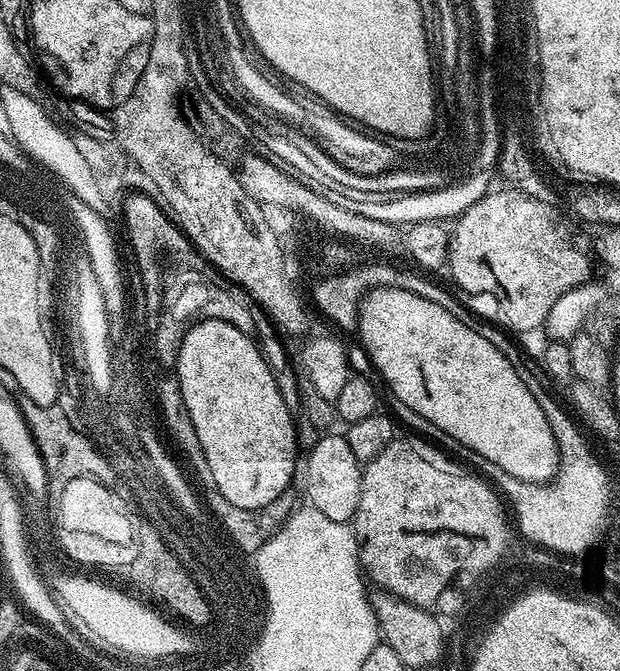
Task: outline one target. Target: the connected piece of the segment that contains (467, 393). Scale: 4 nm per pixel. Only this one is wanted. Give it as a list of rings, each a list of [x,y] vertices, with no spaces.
[[[387,288],[386,290],[373,289],[367,296],[361,299],[358,305],[358,333],[360,332],[360,340],[364,343],[364,348],[368,351],[368,356],[372,359],[374,367],[380,371],[382,379],[388,383],[388,388],[393,393],[395,399],[406,402],[406,406],[410,406],[410,410],[415,410],[417,414],[422,414],[424,423],[438,426],[438,430],[446,430],[446,434],[450,434],[450,438],[458,438],[458,442],[462,446],[470,446],[470,450],[474,450],[478,454],[482,454],[482,458],[486,458],[490,462],[494,462],[494,466],[502,466],[502,470],[506,470],[506,474],[510,474],[515,480],[523,480],[526,483],[545,485],[556,479],[556,474],[560,469],[559,448],[555,444],[554,434],[551,433],[550,422],[546,420],[546,415],[542,412],[542,407],[535,400],[534,394],[528,389],[525,378],[519,376],[517,365],[510,363],[499,352],[495,346],[483,337],[480,330],[467,324],[461,324],[456,319],[445,319],[445,324],[440,321],[442,311],[438,305],[426,298],[418,297],[411,293],[410,290]]]

